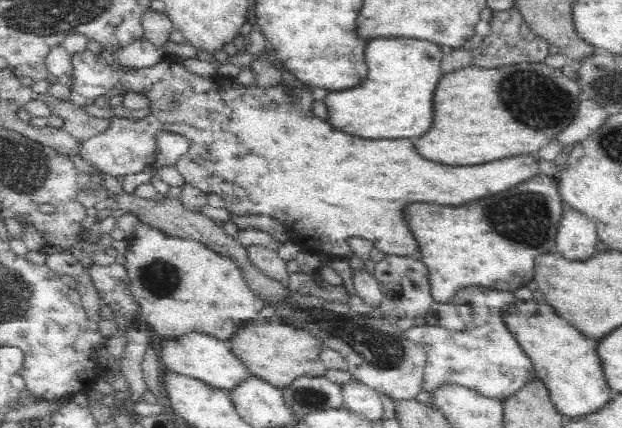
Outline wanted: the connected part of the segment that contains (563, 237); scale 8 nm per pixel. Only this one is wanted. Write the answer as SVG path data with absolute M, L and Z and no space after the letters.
M572 207L564 209L562 219L556 229L556 246L558 253L569 261L584 262L596 253L598 243L596 225Z

